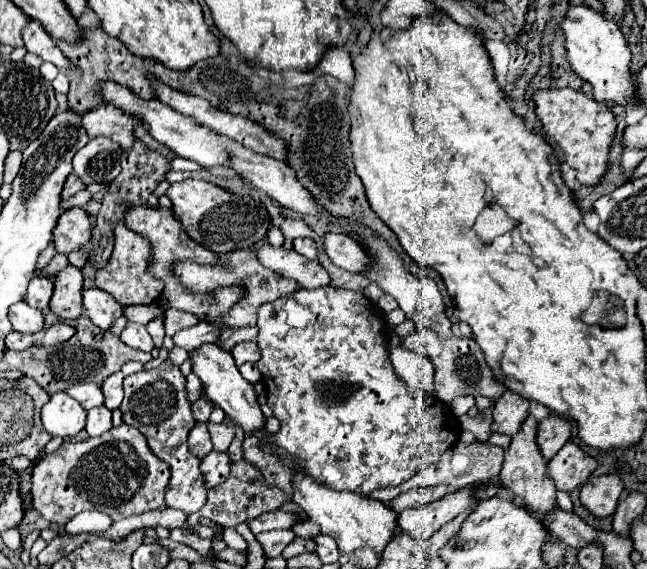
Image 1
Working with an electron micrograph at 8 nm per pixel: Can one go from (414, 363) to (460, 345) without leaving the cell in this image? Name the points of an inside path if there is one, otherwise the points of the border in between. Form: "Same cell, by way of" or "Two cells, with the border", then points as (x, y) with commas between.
Two cells, with the border (401, 345), (405, 349), (413, 350), (418, 354), (427, 356), (432, 361), (432, 364)

